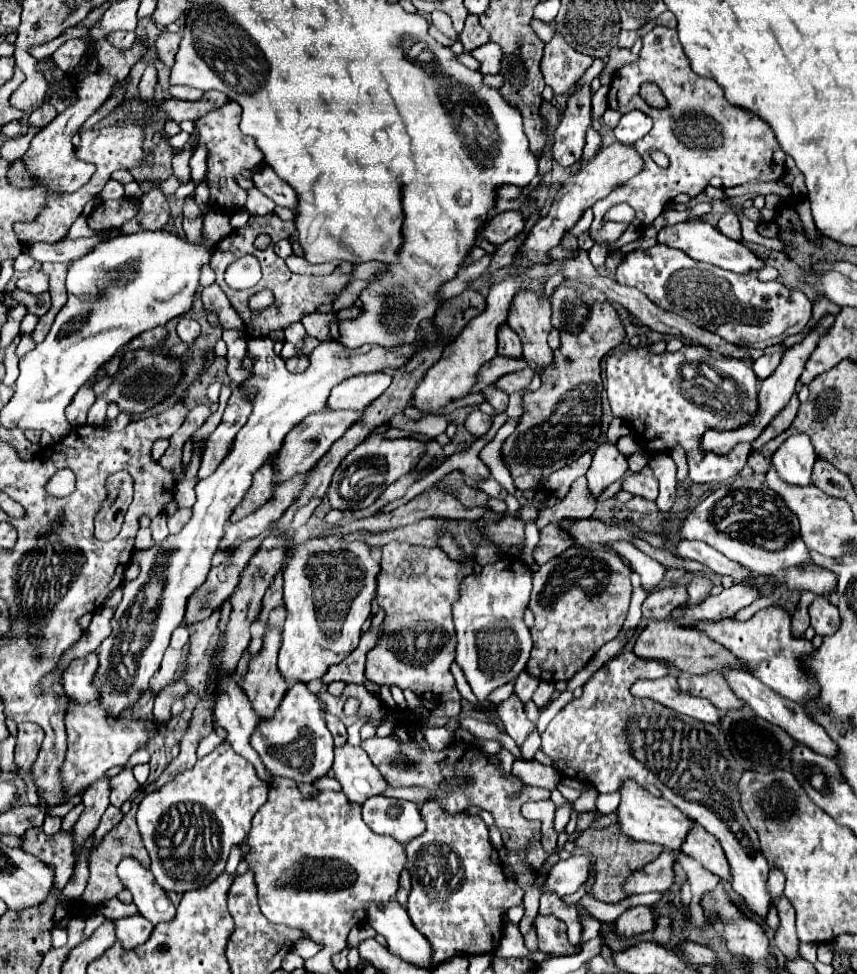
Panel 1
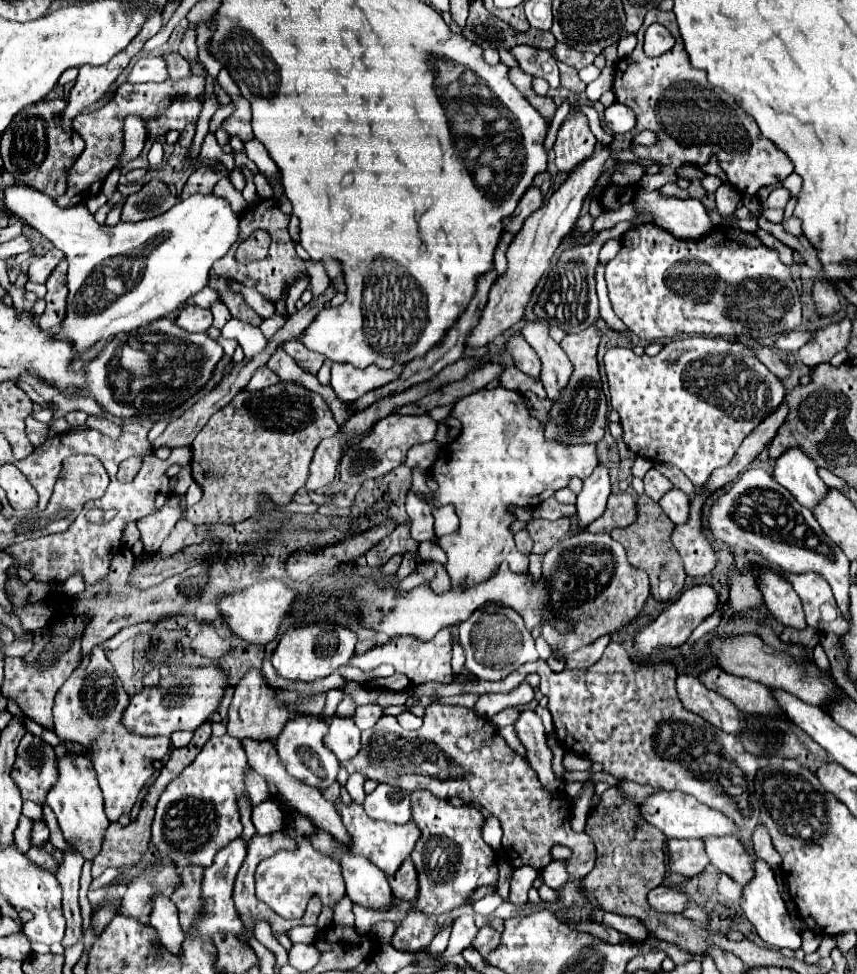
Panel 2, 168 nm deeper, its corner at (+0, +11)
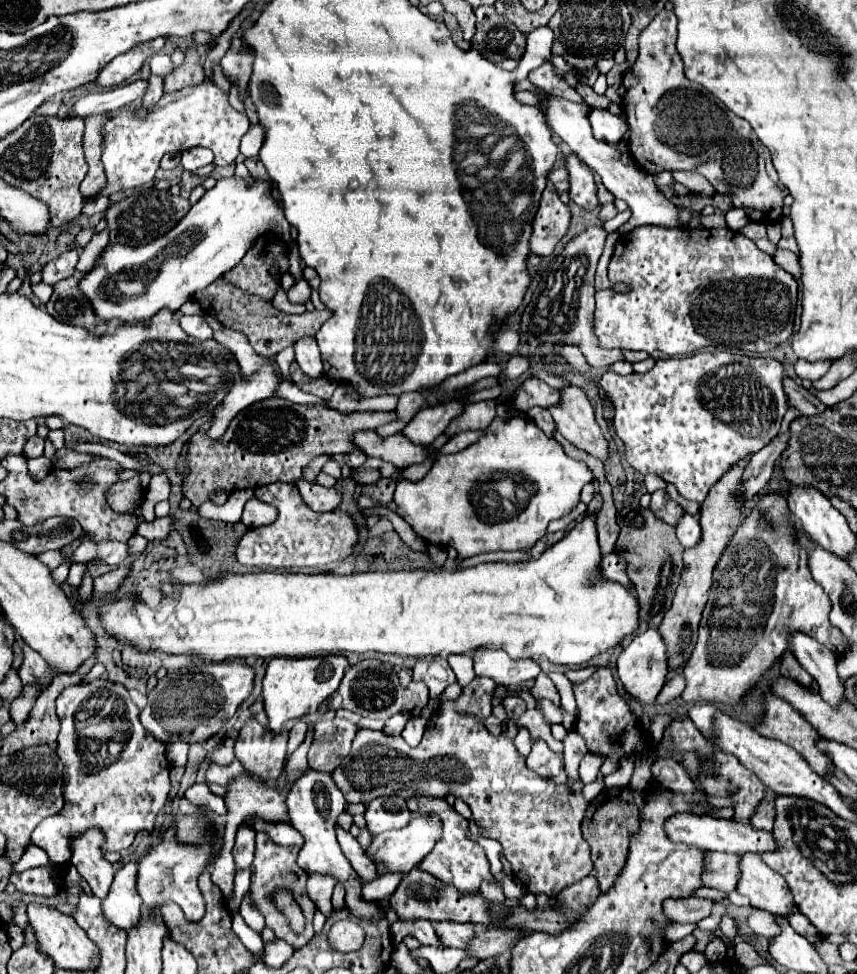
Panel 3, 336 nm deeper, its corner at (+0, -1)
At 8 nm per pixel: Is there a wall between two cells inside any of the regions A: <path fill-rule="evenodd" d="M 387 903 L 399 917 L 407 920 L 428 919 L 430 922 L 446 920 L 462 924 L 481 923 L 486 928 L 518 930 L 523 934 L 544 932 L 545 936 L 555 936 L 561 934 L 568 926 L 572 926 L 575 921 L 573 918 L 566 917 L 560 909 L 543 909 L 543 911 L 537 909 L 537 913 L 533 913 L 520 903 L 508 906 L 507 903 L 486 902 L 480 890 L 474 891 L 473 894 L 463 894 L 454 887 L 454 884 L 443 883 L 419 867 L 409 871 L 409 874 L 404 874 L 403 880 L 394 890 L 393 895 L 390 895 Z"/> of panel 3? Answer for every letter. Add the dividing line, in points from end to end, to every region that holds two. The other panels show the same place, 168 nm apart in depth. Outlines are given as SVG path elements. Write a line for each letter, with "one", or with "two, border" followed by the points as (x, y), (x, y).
A: one

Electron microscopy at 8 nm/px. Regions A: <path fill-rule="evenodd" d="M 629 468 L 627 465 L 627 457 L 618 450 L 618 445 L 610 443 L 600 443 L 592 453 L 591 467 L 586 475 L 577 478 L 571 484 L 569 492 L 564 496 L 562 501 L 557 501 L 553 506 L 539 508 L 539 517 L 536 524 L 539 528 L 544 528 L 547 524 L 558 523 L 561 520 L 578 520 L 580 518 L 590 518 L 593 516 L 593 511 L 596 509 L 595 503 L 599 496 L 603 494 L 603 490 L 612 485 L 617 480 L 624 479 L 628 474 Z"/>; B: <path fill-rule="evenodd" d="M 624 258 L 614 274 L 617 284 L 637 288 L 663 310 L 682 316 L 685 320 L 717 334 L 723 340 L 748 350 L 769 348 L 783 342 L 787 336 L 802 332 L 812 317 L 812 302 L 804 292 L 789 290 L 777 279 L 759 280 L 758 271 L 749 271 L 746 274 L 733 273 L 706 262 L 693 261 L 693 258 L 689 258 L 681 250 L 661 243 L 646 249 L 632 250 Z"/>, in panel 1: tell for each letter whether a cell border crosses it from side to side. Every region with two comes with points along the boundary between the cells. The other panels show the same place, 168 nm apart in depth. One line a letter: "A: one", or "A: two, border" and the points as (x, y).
A: two, border (586, 475), (586, 491), (595, 501)
B: one

